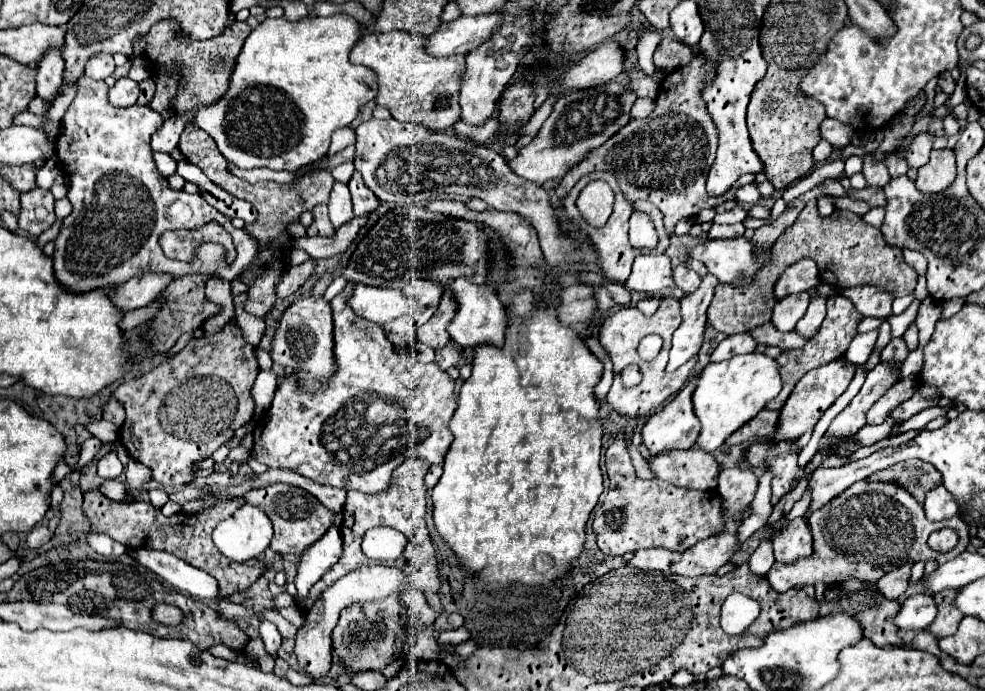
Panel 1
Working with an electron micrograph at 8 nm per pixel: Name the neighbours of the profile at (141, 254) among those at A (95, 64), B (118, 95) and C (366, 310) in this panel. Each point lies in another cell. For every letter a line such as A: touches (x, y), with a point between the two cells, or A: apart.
A: touches (93, 78)
B: touches (116, 106)
C: apart

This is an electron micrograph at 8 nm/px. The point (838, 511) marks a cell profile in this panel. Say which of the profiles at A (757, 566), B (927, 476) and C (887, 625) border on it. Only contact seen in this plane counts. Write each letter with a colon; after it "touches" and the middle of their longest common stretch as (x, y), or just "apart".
A: touches (770, 568)
B: touches (900, 487)
C: touches (855, 579)

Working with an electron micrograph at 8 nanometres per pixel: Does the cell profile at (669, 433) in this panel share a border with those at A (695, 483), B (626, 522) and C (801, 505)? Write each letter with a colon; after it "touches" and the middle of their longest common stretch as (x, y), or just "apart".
A: touches (672, 450)
B: apart
C: apart

